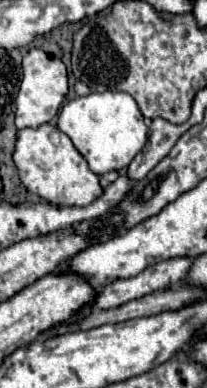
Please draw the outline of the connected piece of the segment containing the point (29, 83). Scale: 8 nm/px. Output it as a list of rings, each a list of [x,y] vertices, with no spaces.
[[[32,48],[22,60],[22,84],[16,94],[16,128],[38,128],[44,122],[50,122],[68,94],[68,76],[60,58],[48,56],[40,48]]]

